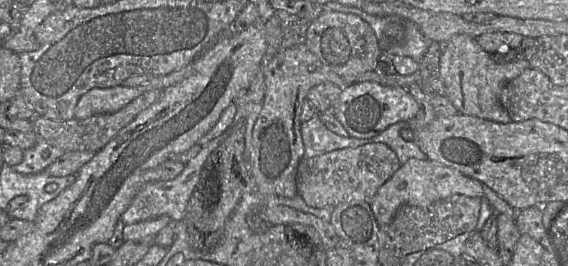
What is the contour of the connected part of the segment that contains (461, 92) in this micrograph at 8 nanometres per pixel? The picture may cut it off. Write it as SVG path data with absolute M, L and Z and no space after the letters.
M466 34L452 37L442 46L440 56L440 78L446 86L446 96L459 113L476 116L497 123L510 123L512 119L500 102L500 94L504 86L514 78L521 75L530 67L527 60L519 59L507 63L498 63L491 58L491 54L484 51L477 43L476 38Z

